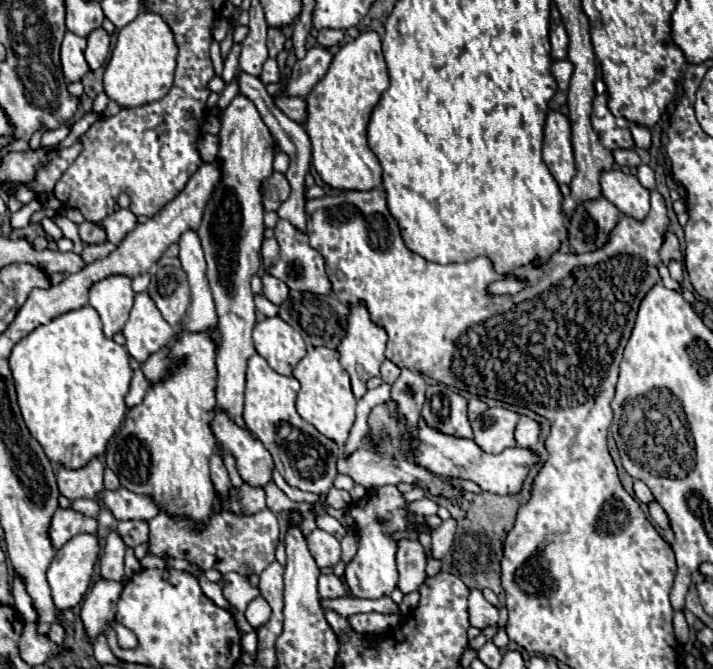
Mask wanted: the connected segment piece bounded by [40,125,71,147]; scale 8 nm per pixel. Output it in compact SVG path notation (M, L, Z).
M62 125L60 128L44 132L40 147L59 144L67 137L70 130L71 127Z

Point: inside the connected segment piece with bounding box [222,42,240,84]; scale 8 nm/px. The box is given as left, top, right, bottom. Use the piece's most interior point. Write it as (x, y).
(231, 63)

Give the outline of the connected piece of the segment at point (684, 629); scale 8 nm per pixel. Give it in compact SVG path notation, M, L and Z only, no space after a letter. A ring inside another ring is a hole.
M676 612L674 614L674 632L676 632L676 638L680 642L686 642L688 640L688 634L690 634L690 628L686 624L686 618L682 612Z

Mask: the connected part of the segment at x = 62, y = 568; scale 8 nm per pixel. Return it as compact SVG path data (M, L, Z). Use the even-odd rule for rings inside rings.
M76 534L58 550L58 554L54 556L54 560L48 568L48 584L52 588L52 598L54 598L54 604L58 610L74 608L76 604L80 604L80 600L84 598L84 594L90 588L98 552L100 552L100 546L98 546L96 534Z

